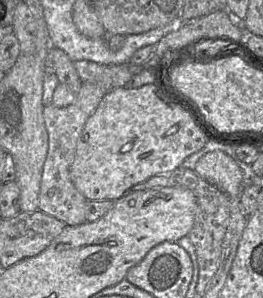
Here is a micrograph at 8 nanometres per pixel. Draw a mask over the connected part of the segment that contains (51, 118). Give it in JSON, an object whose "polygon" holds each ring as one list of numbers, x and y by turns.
{"polygon":[[82,82,82,87,71,105,56,107,50,104,44,107,43,117,48,132,48,152,43,165,38,210,55,217,67,226,81,225,86,222,87,199,72,183,69,169,84,126,107,92,104,86]]}

